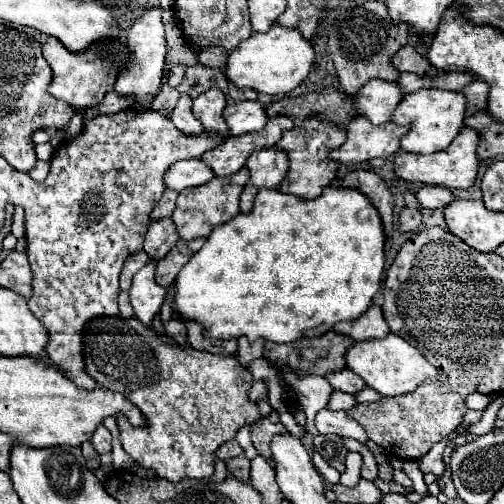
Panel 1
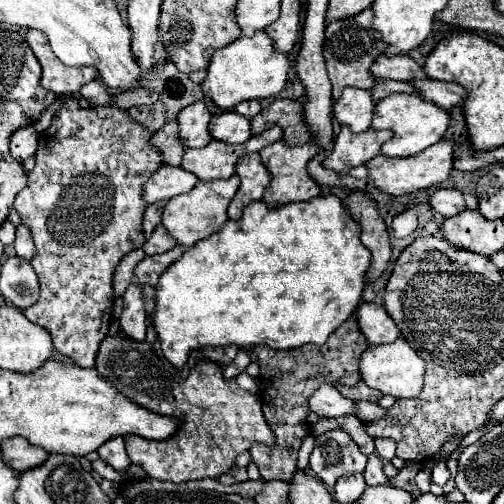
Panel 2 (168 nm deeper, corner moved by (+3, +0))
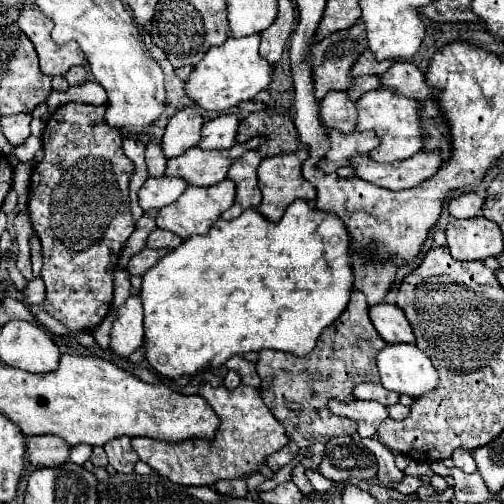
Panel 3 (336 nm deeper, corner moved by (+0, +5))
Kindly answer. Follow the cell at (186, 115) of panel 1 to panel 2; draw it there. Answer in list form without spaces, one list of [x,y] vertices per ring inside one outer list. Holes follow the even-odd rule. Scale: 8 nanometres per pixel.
[[[169,120],[159,132],[155,132],[153,144],[161,150],[165,164],[171,164],[171,166],[179,166],[181,164],[183,152],[185,152],[185,144],[179,138],[177,120]]]

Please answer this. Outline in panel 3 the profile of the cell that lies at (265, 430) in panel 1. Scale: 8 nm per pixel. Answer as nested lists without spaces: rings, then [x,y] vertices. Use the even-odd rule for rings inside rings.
[[[352,291],[344,313],[332,325],[328,325],[324,329],[324,333],[318,337],[316,347],[306,357],[296,357],[296,355],[272,351],[272,349],[260,351],[260,359],[256,363],[256,371],[262,379],[260,395],[262,395],[265,405],[268,405],[268,409],[272,411],[272,415],[284,425],[284,429],[290,437],[290,443],[284,449],[280,449],[278,453],[268,457],[268,467],[272,471],[278,471],[284,465],[288,465],[300,449],[308,447],[310,455],[304,459],[304,463],[300,467],[294,467],[294,471],[292,471],[292,481],[306,497],[312,497],[316,493],[306,477],[306,471],[318,469],[318,465],[322,463],[322,457],[324,457],[326,441],[336,435],[356,433],[356,421],[334,415],[328,409],[328,401],[338,399],[338,401],[350,403],[350,401],[354,401],[352,389],[358,383],[380,383],[380,375],[376,369],[376,355],[384,347],[386,347],[384,339],[378,335],[378,331],[374,329],[370,317],[368,317],[368,303],[364,299],[364,293]],[[288,401],[300,403],[302,411],[300,413],[290,411],[286,407]]]

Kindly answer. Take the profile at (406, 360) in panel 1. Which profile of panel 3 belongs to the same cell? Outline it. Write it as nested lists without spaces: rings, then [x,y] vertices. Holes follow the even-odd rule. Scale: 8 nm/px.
[[[386,345],[378,353],[378,371],[386,389],[414,399],[438,385],[436,367],[416,345]]]

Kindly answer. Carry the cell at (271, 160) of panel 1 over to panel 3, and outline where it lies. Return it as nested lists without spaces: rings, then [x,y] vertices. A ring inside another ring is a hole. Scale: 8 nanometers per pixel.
[[[246,151],[228,169],[226,179],[234,181],[236,199],[234,199],[234,205],[220,215],[222,219],[236,219],[242,211],[256,209],[260,205],[262,193],[258,189],[258,177],[256,177],[260,161],[262,161],[262,157],[258,151]]]

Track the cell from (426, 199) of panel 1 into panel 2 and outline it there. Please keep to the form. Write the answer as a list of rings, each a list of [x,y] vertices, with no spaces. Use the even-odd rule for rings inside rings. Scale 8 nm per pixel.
[[[435,190],[429,198],[429,204],[435,212],[439,212],[443,218],[455,216],[457,212],[465,210],[465,200],[463,194],[453,192],[453,190]]]

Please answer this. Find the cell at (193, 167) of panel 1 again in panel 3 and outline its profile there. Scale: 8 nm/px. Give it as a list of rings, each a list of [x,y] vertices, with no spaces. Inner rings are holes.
[[[150,177],[138,191],[138,201],[144,211],[162,209],[174,203],[180,197],[180,193],[184,193],[184,189],[186,189],[184,179],[168,179],[168,177],[152,179]]]

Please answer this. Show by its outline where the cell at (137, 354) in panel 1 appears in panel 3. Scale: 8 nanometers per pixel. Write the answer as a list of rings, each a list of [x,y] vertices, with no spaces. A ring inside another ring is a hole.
[[[202,383],[200,395],[212,405],[216,415],[220,417],[220,427],[212,441],[188,439],[182,443],[166,443],[166,441],[154,441],[148,437],[132,439],[132,447],[136,449],[138,457],[154,471],[158,471],[162,477],[186,487],[188,485],[210,487],[220,479],[238,479],[238,477],[248,477],[252,473],[258,473],[260,465],[266,463],[268,455],[288,445],[288,435],[284,427],[276,421],[276,417],[264,405],[258,389],[240,385],[234,391],[228,391],[224,385],[214,389],[212,385]]]

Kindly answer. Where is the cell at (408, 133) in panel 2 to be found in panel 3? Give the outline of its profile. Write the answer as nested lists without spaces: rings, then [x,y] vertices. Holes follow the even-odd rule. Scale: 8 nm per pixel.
[[[376,89],[376,91],[368,91],[368,95],[362,95],[356,101],[356,111],[358,111],[356,131],[374,131],[380,139],[378,147],[374,147],[368,153],[370,159],[380,163],[394,163],[394,161],[408,159],[422,149],[424,137],[422,137],[422,123],[418,115],[418,101],[398,95],[392,89]]]

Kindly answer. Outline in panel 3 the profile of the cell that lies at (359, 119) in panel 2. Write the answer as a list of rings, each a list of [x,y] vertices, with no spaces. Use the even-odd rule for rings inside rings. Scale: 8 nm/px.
[[[330,91],[320,101],[320,121],[328,129],[352,133],[356,129],[356,107],[342,91]]]

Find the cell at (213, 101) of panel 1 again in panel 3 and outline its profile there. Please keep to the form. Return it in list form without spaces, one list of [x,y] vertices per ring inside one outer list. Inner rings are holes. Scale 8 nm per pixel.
[[[180,109],[166,125],[164,137],[162,137],[162,151],[166,159],[178,157],[190,147],[196,147],[200,141],[200,129],[202,129],[202,115],[192,109]]]

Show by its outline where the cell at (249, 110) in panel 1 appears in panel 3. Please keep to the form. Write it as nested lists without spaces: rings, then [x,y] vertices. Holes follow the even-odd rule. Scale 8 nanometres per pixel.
[[[224,113],[206,121],[202,127],[202,139],[198,147],[206,151],[232,147],[236,137],[236,127],[238,127],[238,117],[232,113]]]

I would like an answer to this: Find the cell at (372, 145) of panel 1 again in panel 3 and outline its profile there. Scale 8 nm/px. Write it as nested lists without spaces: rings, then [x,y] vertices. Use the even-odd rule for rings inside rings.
[[[328,131],[328,137],[330,137],[330,149],[318,163],[318,167],[326,173],[344,167],[352,155],[370,153],[378,145],[378,137],[374,131],[364,131],[364,133],[352,131],[348,135],[340,131]]]

